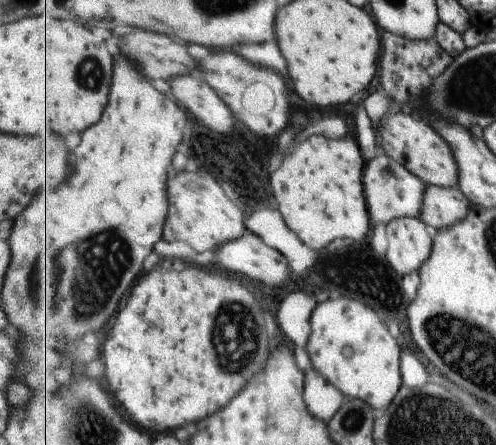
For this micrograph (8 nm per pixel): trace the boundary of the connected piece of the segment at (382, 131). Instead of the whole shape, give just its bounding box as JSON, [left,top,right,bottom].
[375,108,459,187]

